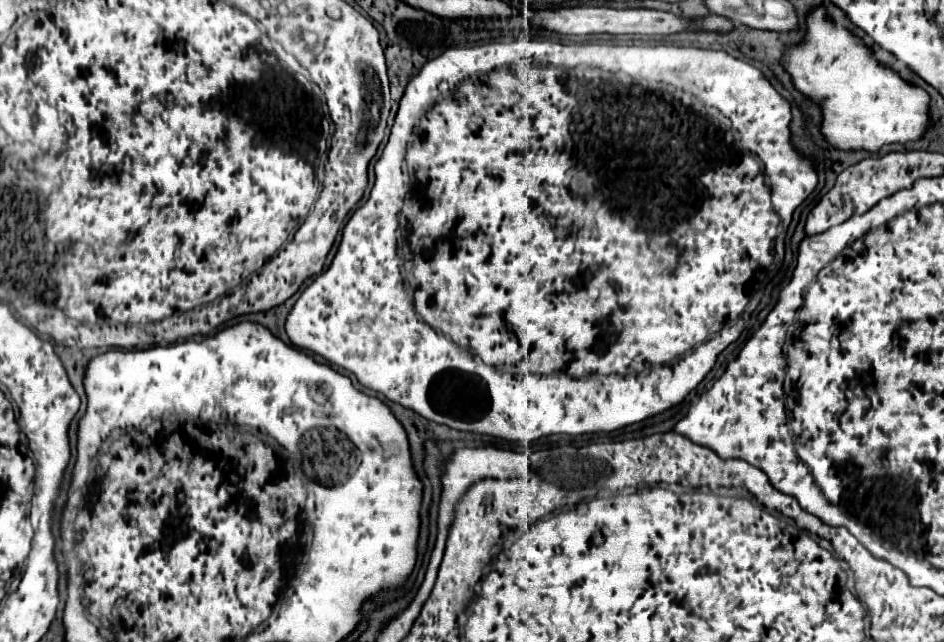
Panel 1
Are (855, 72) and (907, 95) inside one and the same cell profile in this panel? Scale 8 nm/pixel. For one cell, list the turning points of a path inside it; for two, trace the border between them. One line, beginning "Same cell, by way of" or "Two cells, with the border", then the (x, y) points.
Same cell, by way of (878, 79)

